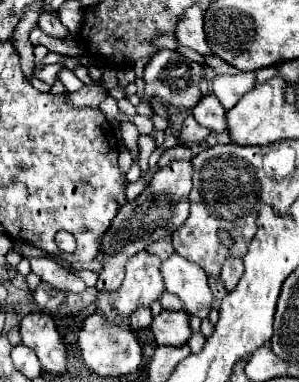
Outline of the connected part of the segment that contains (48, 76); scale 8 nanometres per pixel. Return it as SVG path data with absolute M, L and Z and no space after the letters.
M51 64L51 66L45 66L43 70L37 70L37 78L39 78L39 80L43 80L43 82L47 82L49 86L53 86L59 70L61 70L61 64Z

